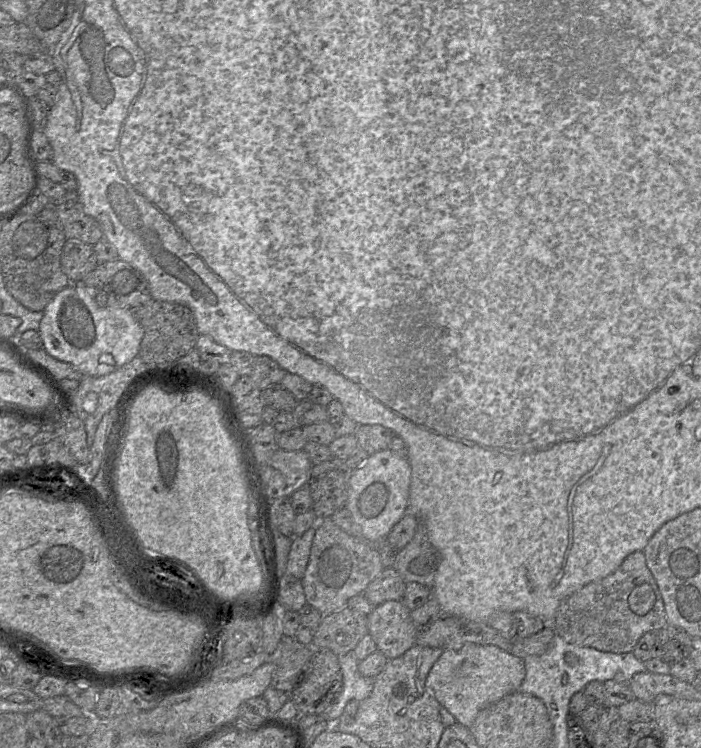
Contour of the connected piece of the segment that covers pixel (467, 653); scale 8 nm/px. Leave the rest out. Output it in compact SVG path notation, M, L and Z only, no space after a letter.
M466 643L459 650L442 651L427 675L426 686L434 692L436 700L455 718L456 723L469 729L482 709L498 702L508 694L517 692L525 674L525 664L522 658L495 645Z

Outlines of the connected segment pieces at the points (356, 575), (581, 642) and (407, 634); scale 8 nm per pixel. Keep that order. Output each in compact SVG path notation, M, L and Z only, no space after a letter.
M331 518L320 519L312 541L309 561L301 579L306 603L316 608L322 615L327 615L344 608L348 600L358 594L363 594L368 584L384 569L379 551L369 547L360 539L348 534L338 527Z
M643 551L629 554L622 564L607 577L591 582L564 599L550 625L565 641L583 647L613 653L632 652L638 640L647 632L659 631L667 624L662 595L653 574L646 564Z
M389 600L367 615L368 634L388 659L401 656L416 644L419 629L412 622L410 612L402 600Z

